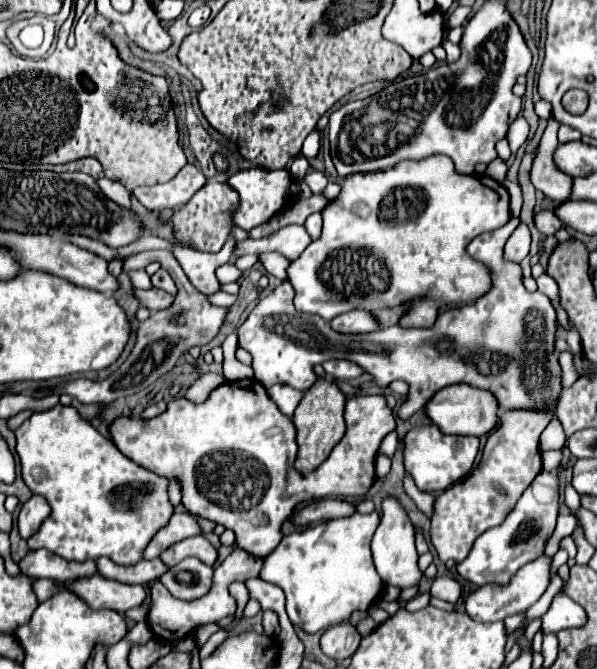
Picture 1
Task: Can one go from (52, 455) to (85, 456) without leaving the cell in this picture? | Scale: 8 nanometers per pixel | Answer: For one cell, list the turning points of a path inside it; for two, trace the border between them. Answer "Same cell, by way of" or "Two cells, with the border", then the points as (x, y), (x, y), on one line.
Same cell, by way of (68, 458)

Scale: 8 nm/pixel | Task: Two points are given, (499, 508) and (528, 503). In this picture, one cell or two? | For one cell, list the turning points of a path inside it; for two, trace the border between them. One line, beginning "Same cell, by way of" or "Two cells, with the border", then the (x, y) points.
Two cells, with the border (485, 532), (489, 528), (497, 527), (505, 521), (509, 512), (517, 505), (523, 492), (537, 477)

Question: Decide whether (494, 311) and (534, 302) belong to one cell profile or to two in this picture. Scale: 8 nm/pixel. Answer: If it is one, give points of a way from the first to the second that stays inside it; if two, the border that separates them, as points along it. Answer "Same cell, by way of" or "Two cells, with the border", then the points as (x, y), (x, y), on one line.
Same cell, by way of (514, 305)

